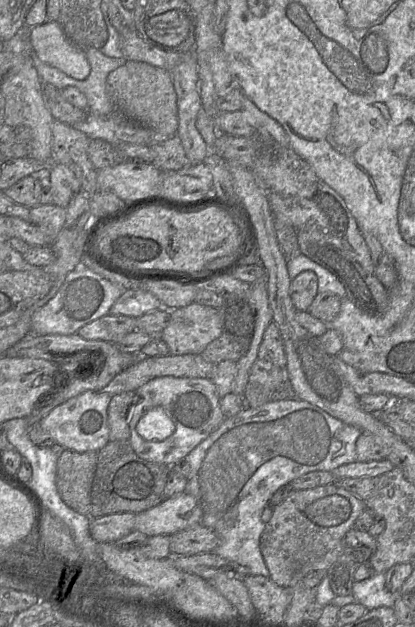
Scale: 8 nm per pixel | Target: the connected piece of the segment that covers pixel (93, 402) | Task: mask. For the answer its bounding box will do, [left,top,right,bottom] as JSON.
[40,391,112,453]

